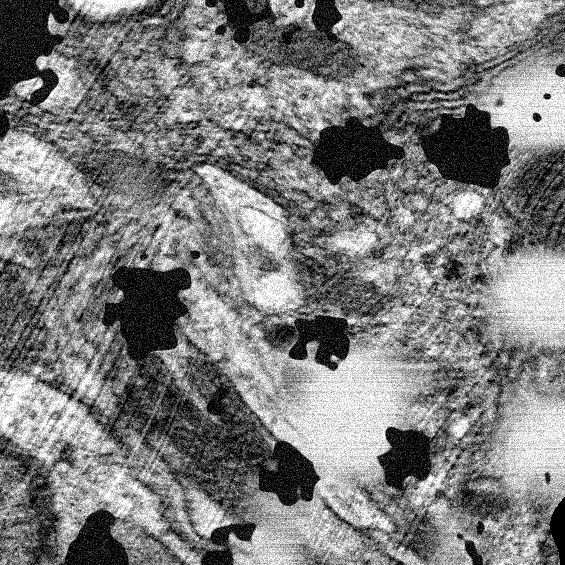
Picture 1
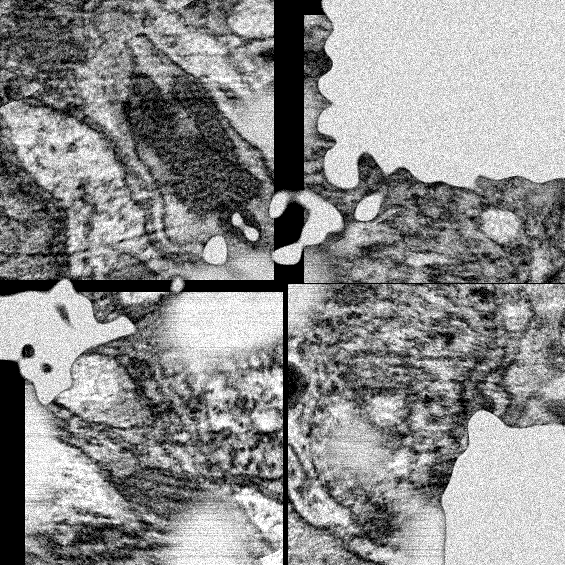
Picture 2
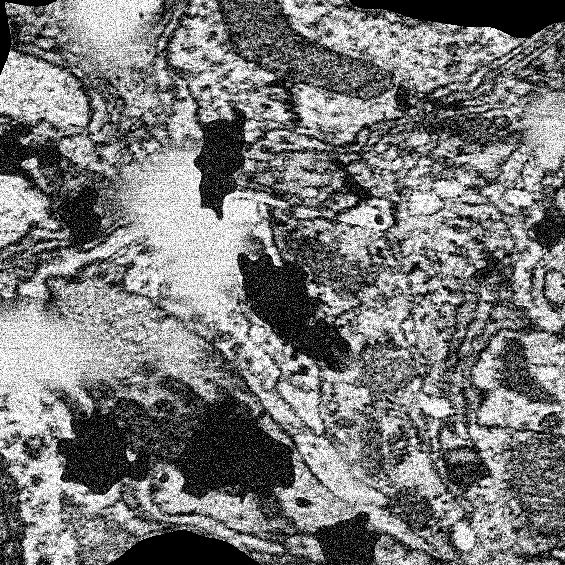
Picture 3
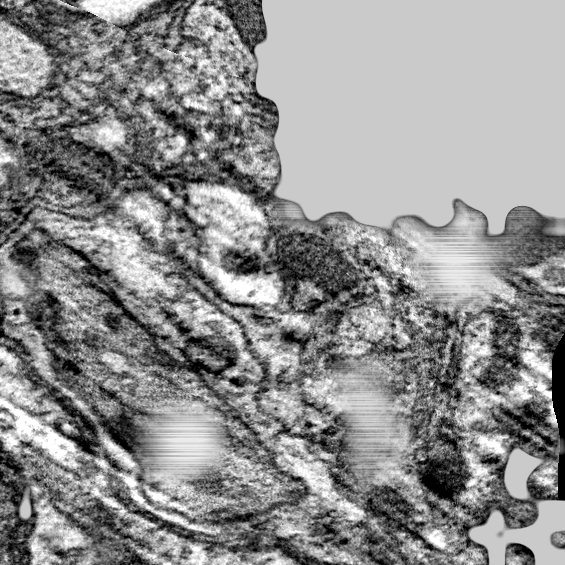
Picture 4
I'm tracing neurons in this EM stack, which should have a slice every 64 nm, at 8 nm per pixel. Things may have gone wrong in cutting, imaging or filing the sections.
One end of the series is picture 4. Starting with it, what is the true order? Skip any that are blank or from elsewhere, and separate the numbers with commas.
4, 3, 1, 2

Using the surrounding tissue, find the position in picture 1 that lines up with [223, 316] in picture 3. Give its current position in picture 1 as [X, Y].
[213, 323]

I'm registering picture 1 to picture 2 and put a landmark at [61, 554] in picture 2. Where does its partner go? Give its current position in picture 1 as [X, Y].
[46, 264]

